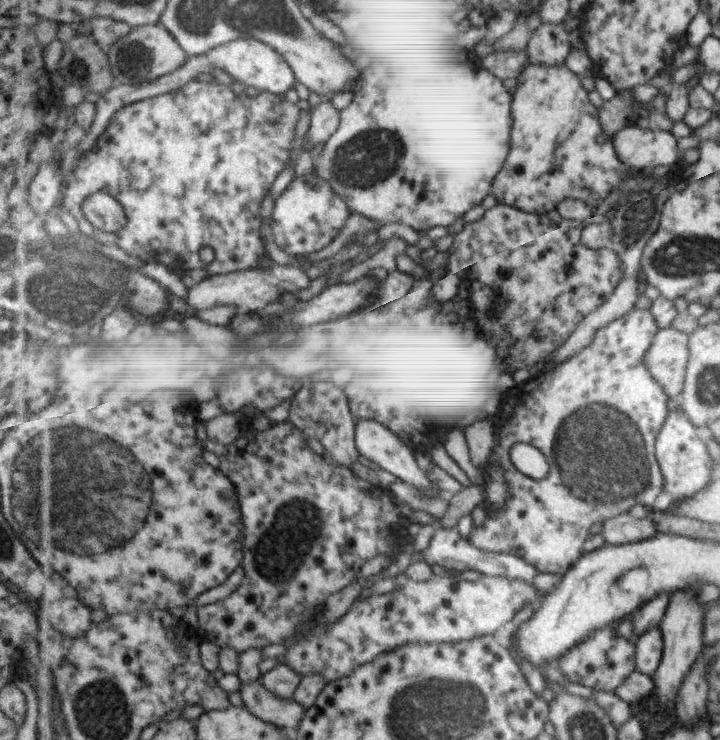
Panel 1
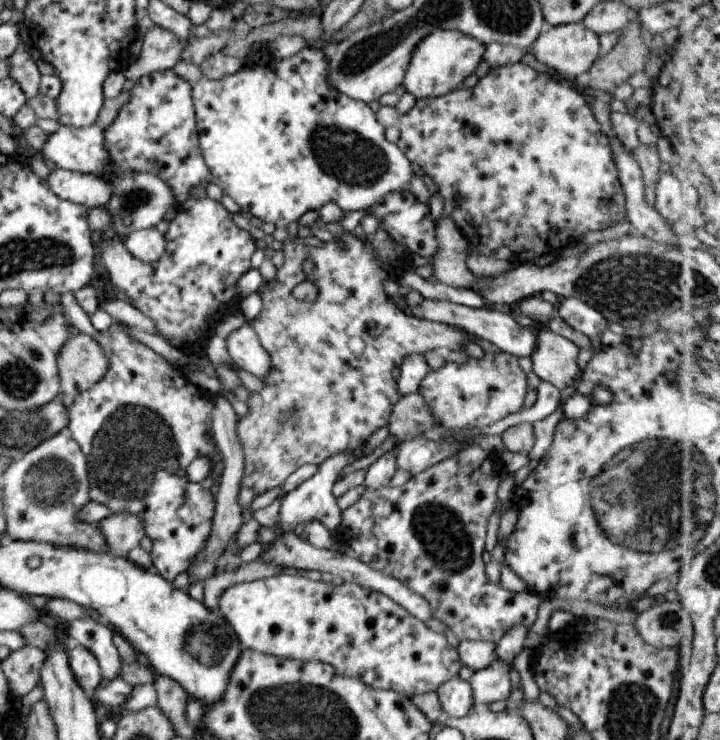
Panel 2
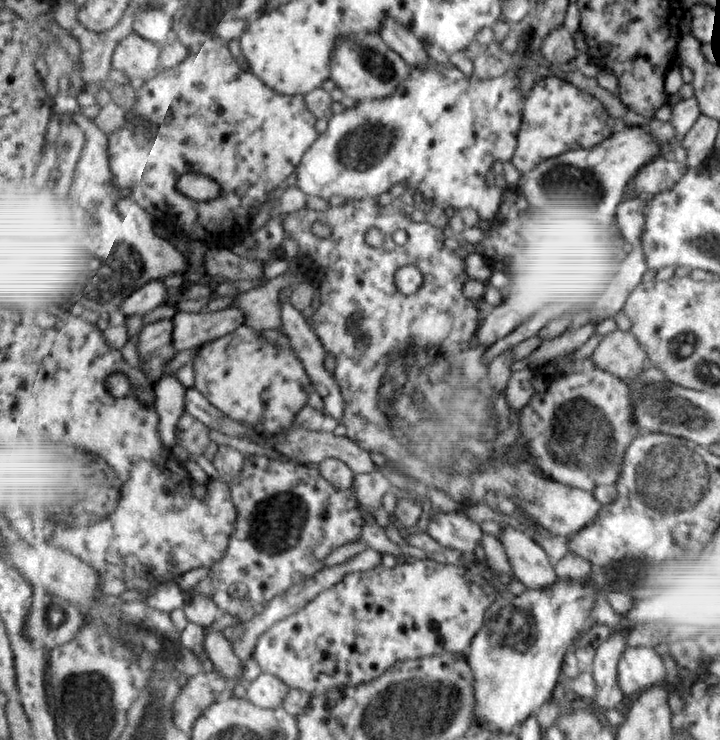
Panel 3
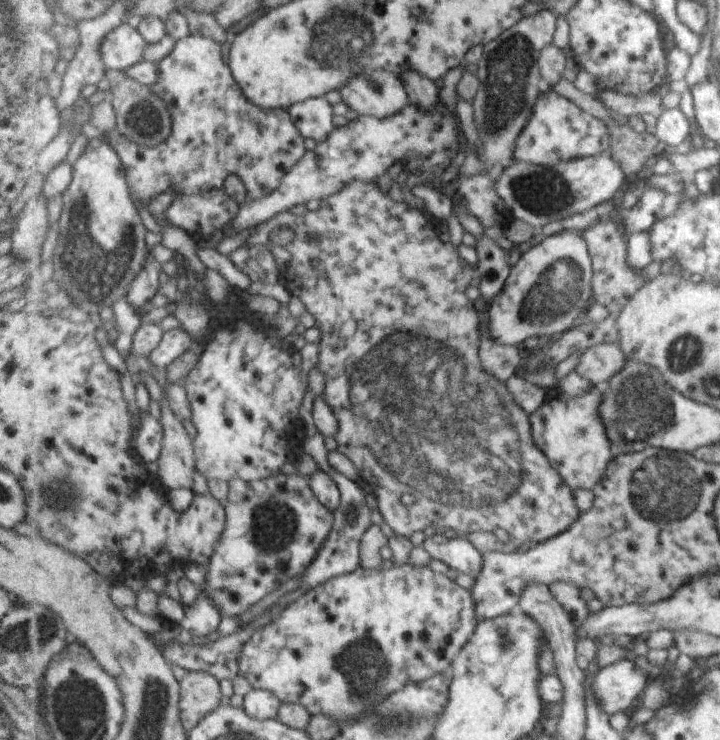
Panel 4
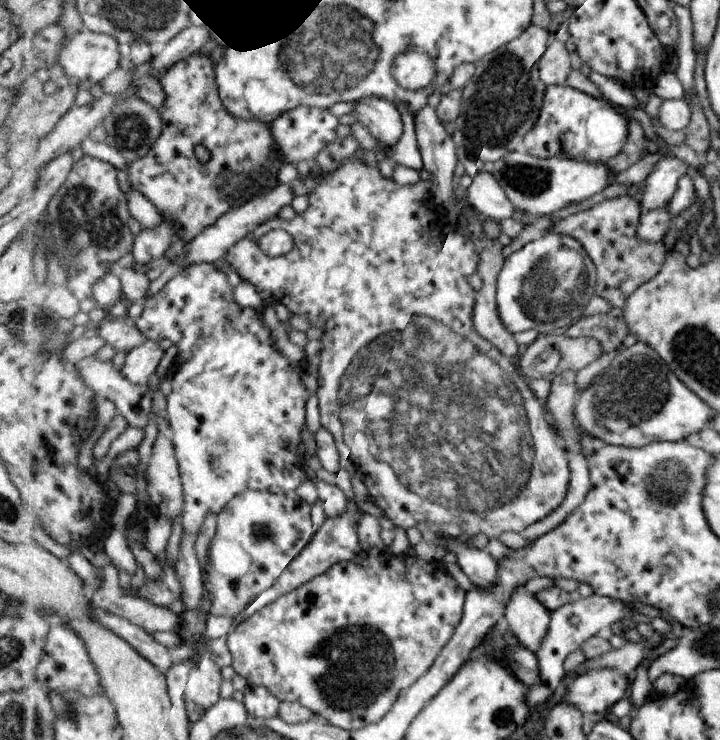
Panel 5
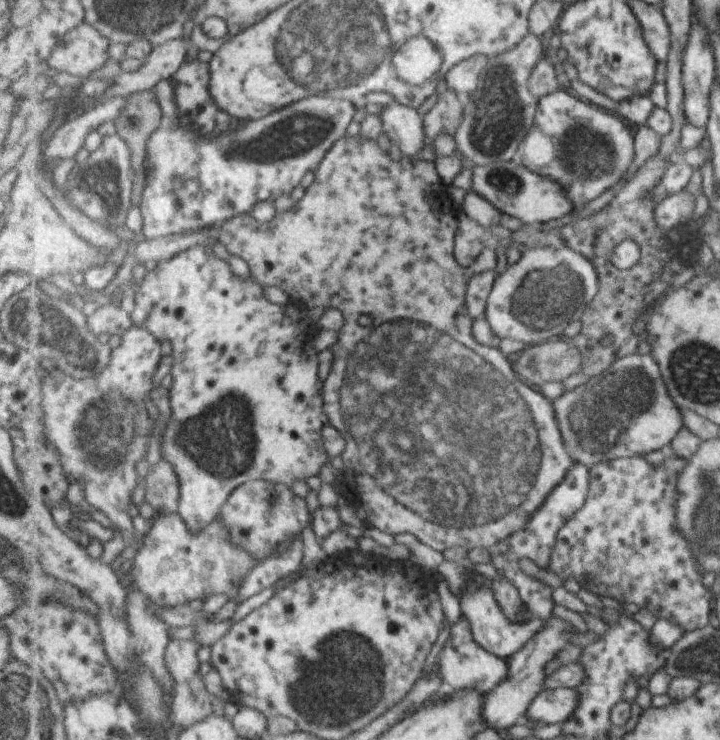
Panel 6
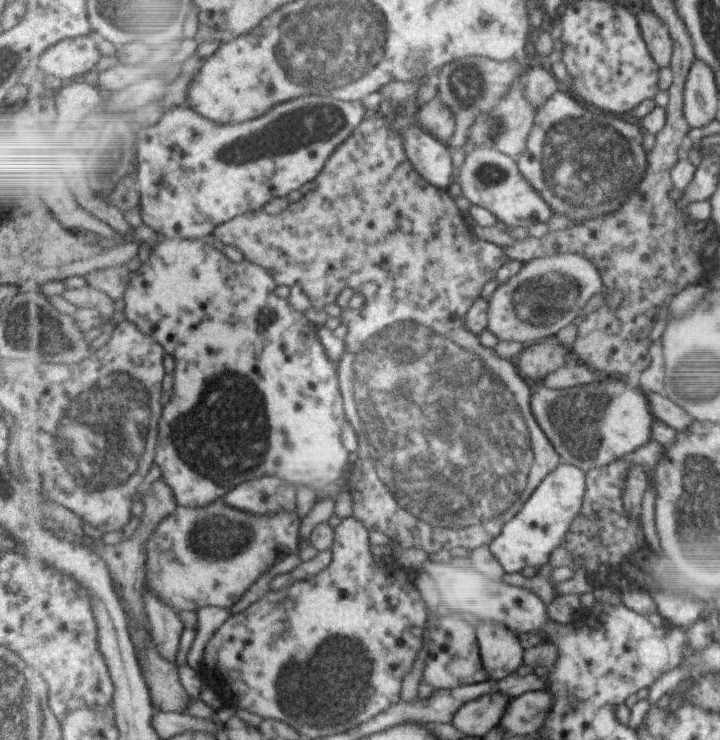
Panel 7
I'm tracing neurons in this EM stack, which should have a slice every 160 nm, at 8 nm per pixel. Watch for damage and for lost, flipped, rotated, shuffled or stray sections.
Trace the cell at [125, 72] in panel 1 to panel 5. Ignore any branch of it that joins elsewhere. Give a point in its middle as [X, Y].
[92, 57]

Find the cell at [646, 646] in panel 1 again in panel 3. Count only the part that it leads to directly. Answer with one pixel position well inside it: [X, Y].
[639, 669]

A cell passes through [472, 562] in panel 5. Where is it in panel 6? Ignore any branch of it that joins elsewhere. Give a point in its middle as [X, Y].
[479, 606]

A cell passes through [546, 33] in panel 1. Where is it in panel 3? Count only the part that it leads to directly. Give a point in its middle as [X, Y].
[558, 48]

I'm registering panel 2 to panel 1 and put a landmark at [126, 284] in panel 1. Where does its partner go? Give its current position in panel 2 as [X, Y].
[581, 280]

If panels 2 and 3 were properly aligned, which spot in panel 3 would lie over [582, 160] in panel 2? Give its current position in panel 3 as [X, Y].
[133, 169]

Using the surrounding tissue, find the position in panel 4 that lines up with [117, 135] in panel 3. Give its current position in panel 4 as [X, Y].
[121, 126]

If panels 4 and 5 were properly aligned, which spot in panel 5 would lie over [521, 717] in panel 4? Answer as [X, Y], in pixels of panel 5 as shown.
[526, 708]

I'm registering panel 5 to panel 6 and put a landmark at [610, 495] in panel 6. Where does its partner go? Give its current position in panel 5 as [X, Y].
[615, 486]

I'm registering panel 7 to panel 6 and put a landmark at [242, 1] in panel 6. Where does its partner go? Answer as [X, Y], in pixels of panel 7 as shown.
[242, 1]

